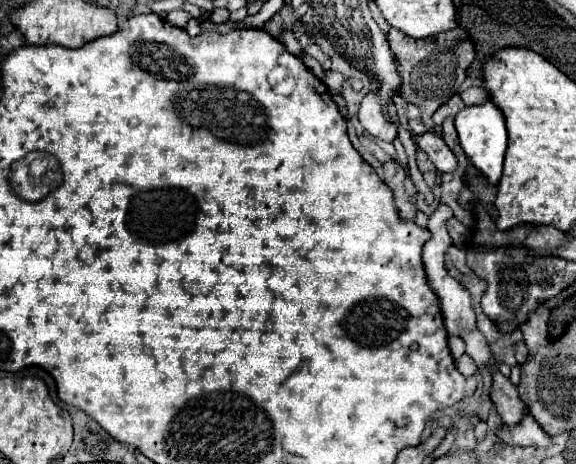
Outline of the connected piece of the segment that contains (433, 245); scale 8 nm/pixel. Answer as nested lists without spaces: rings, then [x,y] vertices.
[[[440,204],[434,214],[430,216],[428,220],[428,230],[432,232],[432,240],[426,242],[424,246],[424,254],[422,254],[422,262],[424,262],[424,268],[426,268],[426,274],[428,274],[428,280],[430,280],[430,286],[432,290],[438,294],[440,302],[442,302],[442,314],[444,314],[444,324],[446,324],[446,330],[448,334],[452,336],[460,336],[462,332],[472,332],[476,328],[476,314],[474,314],[474,308],[472,308],[472,298],[470,298],[470,292],[454,278],[450,276],[450,272],[446,270],[444,266],[444,256],[446,252],[454,246],[448,230],[446,230],[446,222],[452,218],[452,208],[446,206],[446,204]]]

